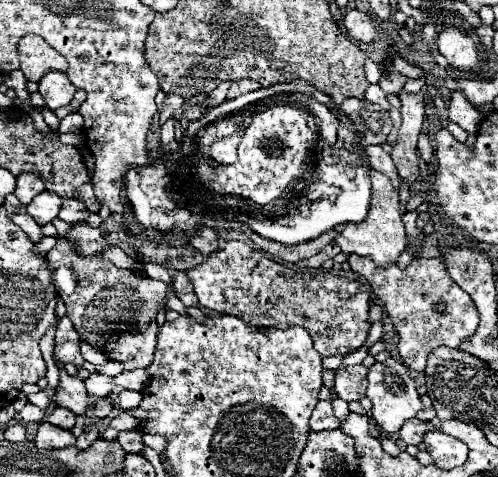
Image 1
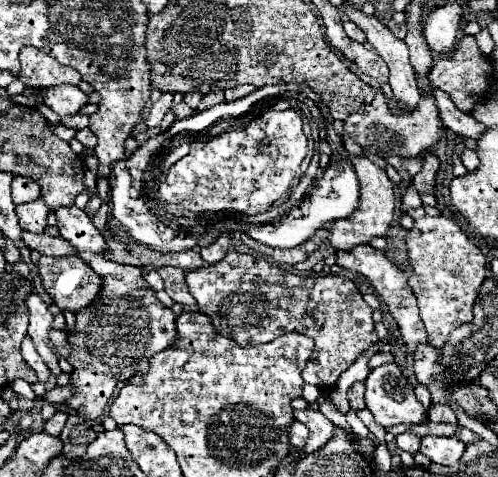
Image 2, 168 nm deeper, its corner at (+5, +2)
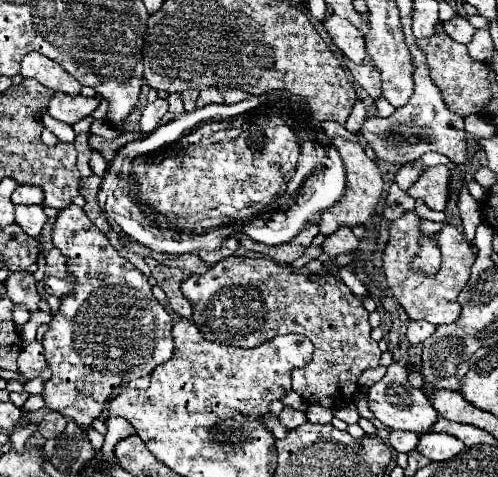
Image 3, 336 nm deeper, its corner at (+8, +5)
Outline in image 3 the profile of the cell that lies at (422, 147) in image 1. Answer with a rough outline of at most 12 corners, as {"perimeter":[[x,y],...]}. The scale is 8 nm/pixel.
{"perimeter":[[446,165],[428,167],[408,189],[434,211],[448,201],[450,171]]}

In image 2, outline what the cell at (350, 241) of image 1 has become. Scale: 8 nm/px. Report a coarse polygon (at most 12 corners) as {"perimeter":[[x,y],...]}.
{"perimeter":[[349,156],[361,196],[351,218],[329,226],[335,250],[385,236],[393,182],[367,156]]}

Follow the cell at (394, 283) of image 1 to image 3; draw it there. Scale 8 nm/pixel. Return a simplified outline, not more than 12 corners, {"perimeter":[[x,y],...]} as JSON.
{"perimeter":[[348,227],[326,237],[322,249],[330,257],[352,253],[358,237]]}

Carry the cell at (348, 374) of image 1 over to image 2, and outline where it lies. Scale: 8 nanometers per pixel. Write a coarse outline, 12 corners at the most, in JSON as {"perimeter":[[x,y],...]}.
{"perimeter":[[355,382],[347,398],[353,410],[365,408],[365,384]]}

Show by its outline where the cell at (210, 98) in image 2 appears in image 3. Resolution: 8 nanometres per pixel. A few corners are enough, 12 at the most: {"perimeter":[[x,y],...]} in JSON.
{"perimeter":[[218,89],[200,91],[198,107],[224,103]]}

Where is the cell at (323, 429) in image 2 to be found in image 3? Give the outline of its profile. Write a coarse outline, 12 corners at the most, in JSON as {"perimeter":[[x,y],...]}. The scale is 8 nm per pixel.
{"perimeter":[[284,407],[278,419],[288,427],[296,429],[306,423],[304,411]]}

